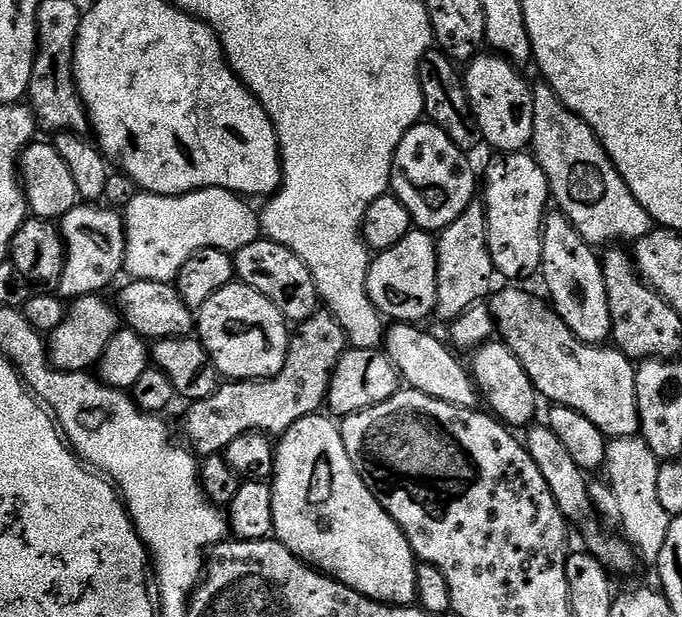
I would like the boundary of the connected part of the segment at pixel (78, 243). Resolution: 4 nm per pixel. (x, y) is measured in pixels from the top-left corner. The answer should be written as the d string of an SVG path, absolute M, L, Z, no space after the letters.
M84 202L71 208L62 221L64 237L64 269L60 275L58 292L71 302L83 296L103 293L116 280L116 275L126 267L126 234L124 217L115 208Z

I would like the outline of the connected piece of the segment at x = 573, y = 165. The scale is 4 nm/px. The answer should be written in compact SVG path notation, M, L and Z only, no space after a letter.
M546 82L532 89L534 98L534 134L530 145L531 155L542 166L548 179L550 196L558 203L559 211L582 234L587 244L611 245L613 242L635 242L650 234L654 221L640 203L630 194L624 179L612 164L600 140L580 116L575 116L558 98Z

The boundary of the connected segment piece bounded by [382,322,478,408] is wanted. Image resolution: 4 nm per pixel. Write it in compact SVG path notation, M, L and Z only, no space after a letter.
M396 322L387 329L382 348L388 353L390 362L394 362L394 366L400 371L401 381L409 389L426 394L430 398L450 402L459 408L476 408L478 389L469 369L460 365L460 360L456 357L459 355L445 341L444 345L438 337L431 336L420 328L423 327Z

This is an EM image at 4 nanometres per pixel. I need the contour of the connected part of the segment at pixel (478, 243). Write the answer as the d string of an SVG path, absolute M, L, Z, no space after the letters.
M479 199L472 200L450 226L439 233L436 240L436 311L445 322L451 322L465 312L470 306L487 301L492 288L492 276L497 275L490 258L488 245L488 212Z

